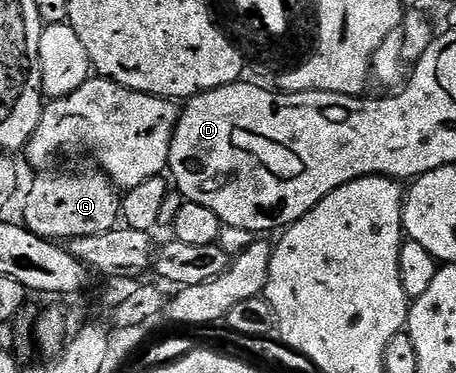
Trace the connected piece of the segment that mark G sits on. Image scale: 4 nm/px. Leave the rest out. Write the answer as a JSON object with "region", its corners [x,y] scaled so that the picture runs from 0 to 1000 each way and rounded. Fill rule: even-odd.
{"region":[[[101,456],[75,483],[57,550],[48,558],[46,598],[90,643],[151,649],[193,627],[228,627],[263,601],[263,515],[239,472],[169,472],[162,461]]]}

